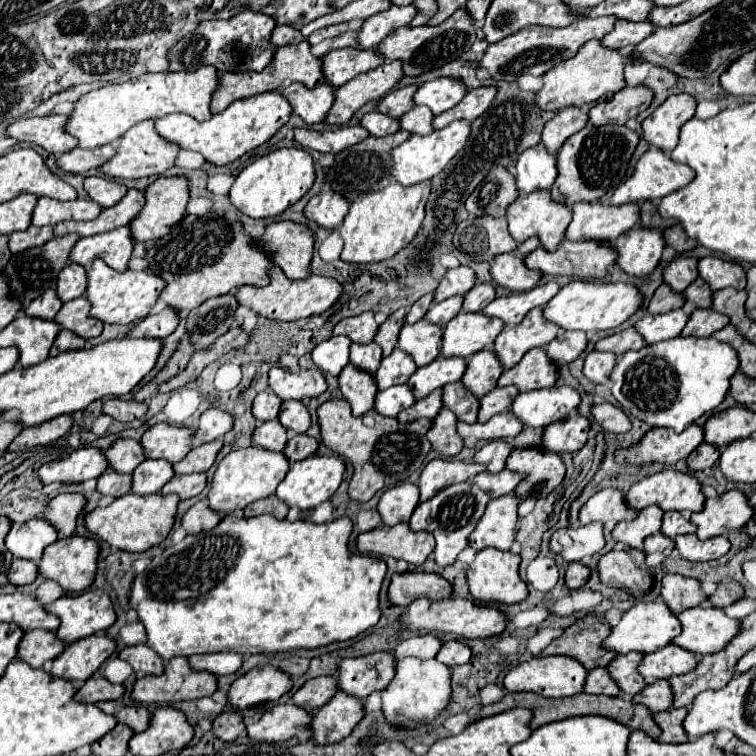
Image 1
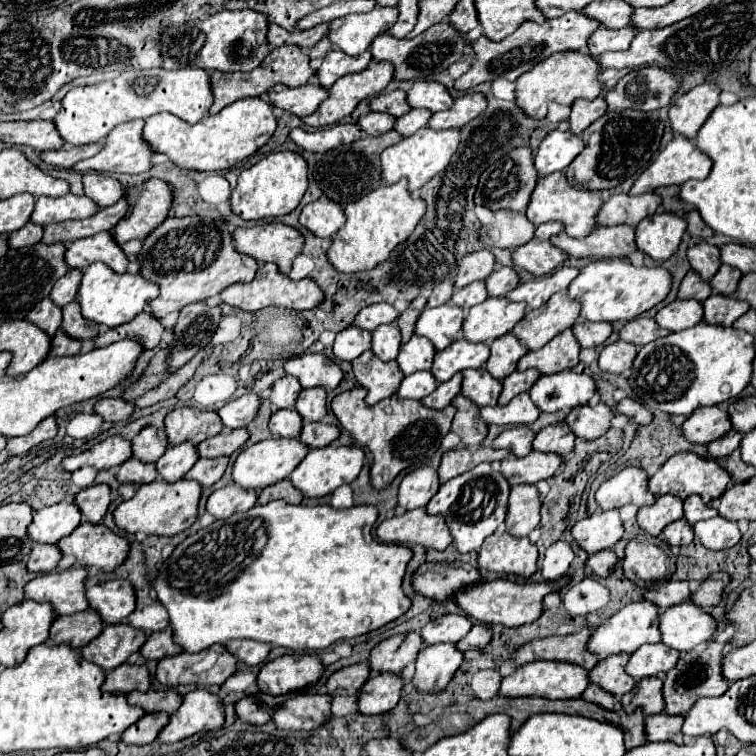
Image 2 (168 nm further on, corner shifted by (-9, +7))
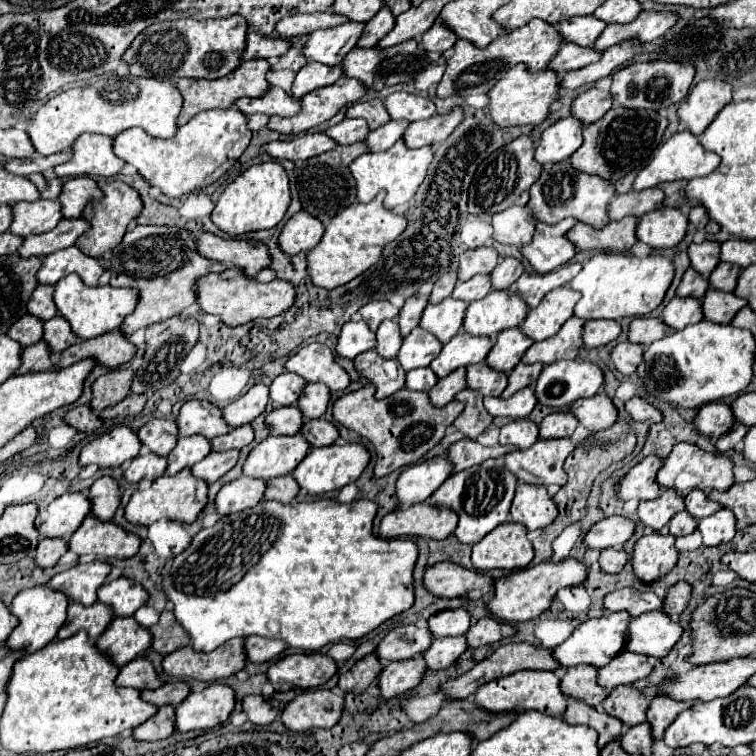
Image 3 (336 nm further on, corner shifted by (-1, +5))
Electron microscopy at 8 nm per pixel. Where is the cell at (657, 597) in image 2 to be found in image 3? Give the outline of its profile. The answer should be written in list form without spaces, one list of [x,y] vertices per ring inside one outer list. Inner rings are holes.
[[[618,589],[604,597],[604,609],[614,611],[626,611],[630,617],[638,617],[648,611],[660,609],[664,603],[662,597],[658,597],[654,591],[636,591],[636,589]]]

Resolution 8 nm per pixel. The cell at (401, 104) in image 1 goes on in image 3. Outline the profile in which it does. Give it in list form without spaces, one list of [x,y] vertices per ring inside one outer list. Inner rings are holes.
[[[372,99],[372,101],[366,101],[366,103],[350,105],[350,107],[346,109],[346,117],[350,117],[350,119],[354,119],[354,117],[366,119],[366,123],[368,123],[370,129],[378,129],[378,127],[382,127],[386,121],[390,121],[390,115],[386,113],[384,103],[382,103],[380,99]]]

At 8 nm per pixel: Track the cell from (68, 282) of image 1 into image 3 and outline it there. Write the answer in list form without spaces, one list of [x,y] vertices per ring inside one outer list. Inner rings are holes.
[[[38,285],[28,301],[28,313],[42,321],[52,319],[58,313],[52,303],[52,293],[54,293],[52,285]]]

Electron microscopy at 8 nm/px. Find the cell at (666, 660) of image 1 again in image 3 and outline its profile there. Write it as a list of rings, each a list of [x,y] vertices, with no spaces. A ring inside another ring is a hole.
[[[620,651],[608,665],[598,669],[598,685],[606,689],[614,689],[618,685],[630,685],[638,679],[648,677],[650,671],[652,665],[648,657],[630,651]]]

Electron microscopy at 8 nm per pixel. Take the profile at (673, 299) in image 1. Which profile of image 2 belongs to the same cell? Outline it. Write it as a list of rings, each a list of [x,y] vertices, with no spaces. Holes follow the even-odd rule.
[[[688,271],[686,277],[682,279],[680,287],[678,287],[676,299],[696,299],[696,301],[704,301],[704,299],[710,297],[710,293],[712,293],[710,285],[706,281],[702,281],[696,271]]]

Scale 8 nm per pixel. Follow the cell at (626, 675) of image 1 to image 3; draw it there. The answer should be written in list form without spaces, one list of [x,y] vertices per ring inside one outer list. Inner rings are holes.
[[[588,665],[570,667],[560,679],[562,693],[572,699],[584,701],[590,707],[596,707],[608,695],[606,689],[596,683],[596,673],[598,673],[598,669],[588,667]]]

